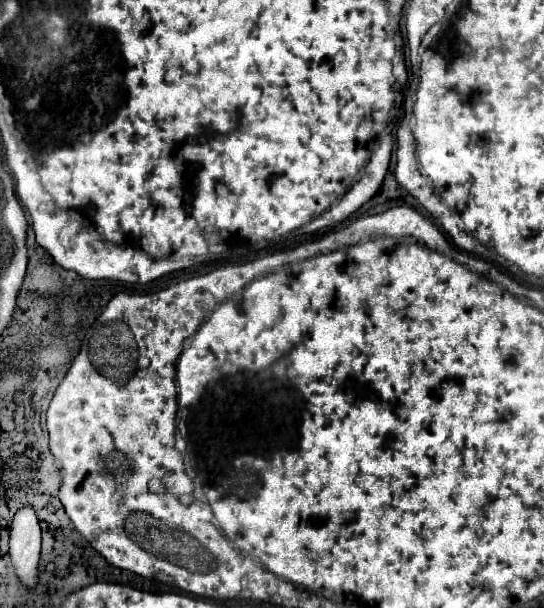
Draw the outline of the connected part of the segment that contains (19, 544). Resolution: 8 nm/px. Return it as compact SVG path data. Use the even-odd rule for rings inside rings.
M26 506L14 516L10 530L10 560L18 580L26 588L36 588L40 560L40 526L36 512Z

